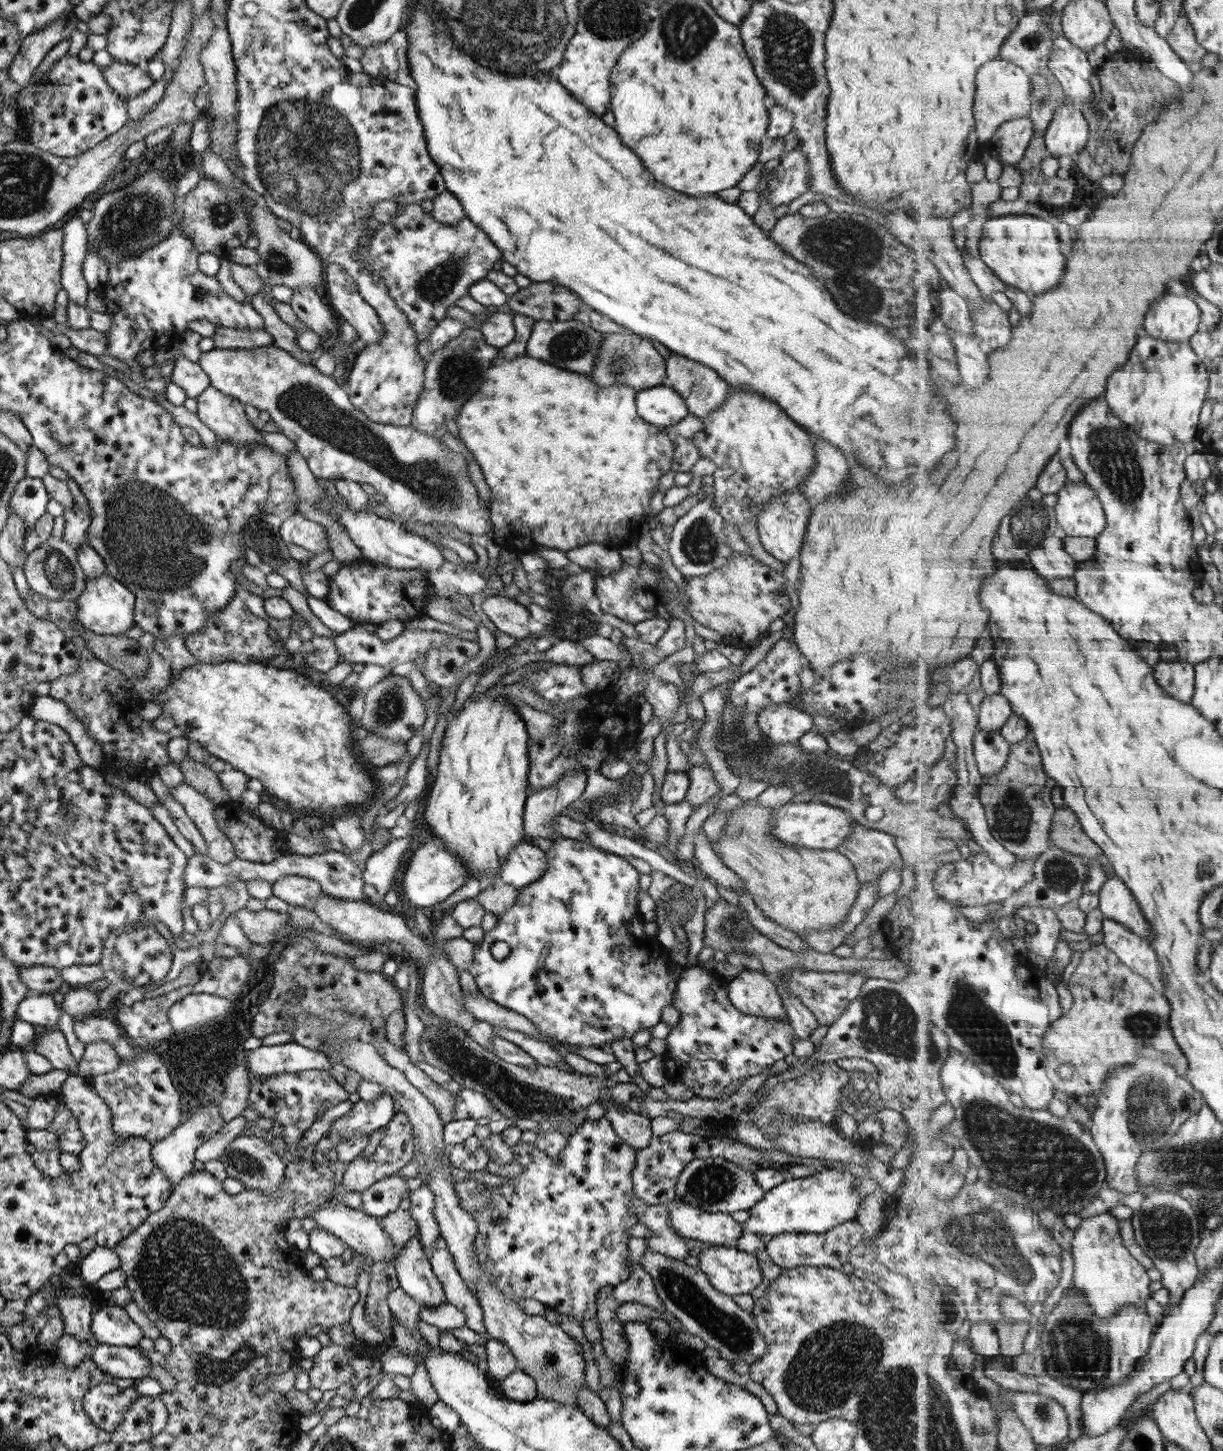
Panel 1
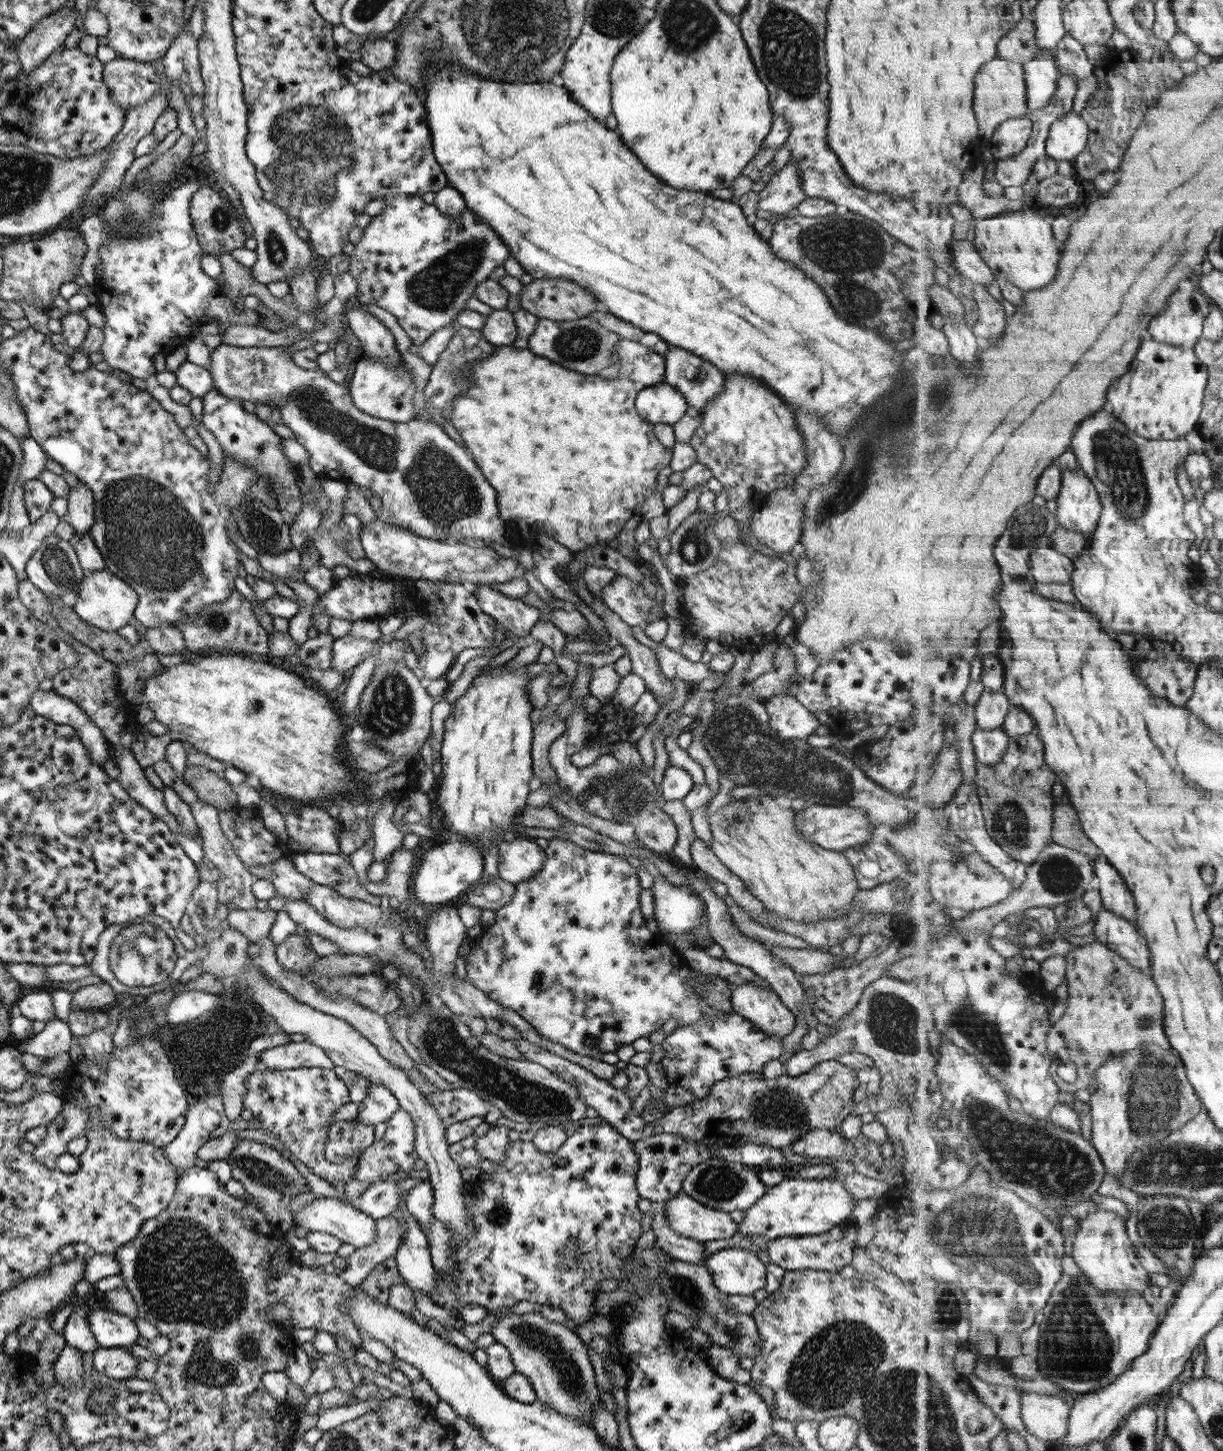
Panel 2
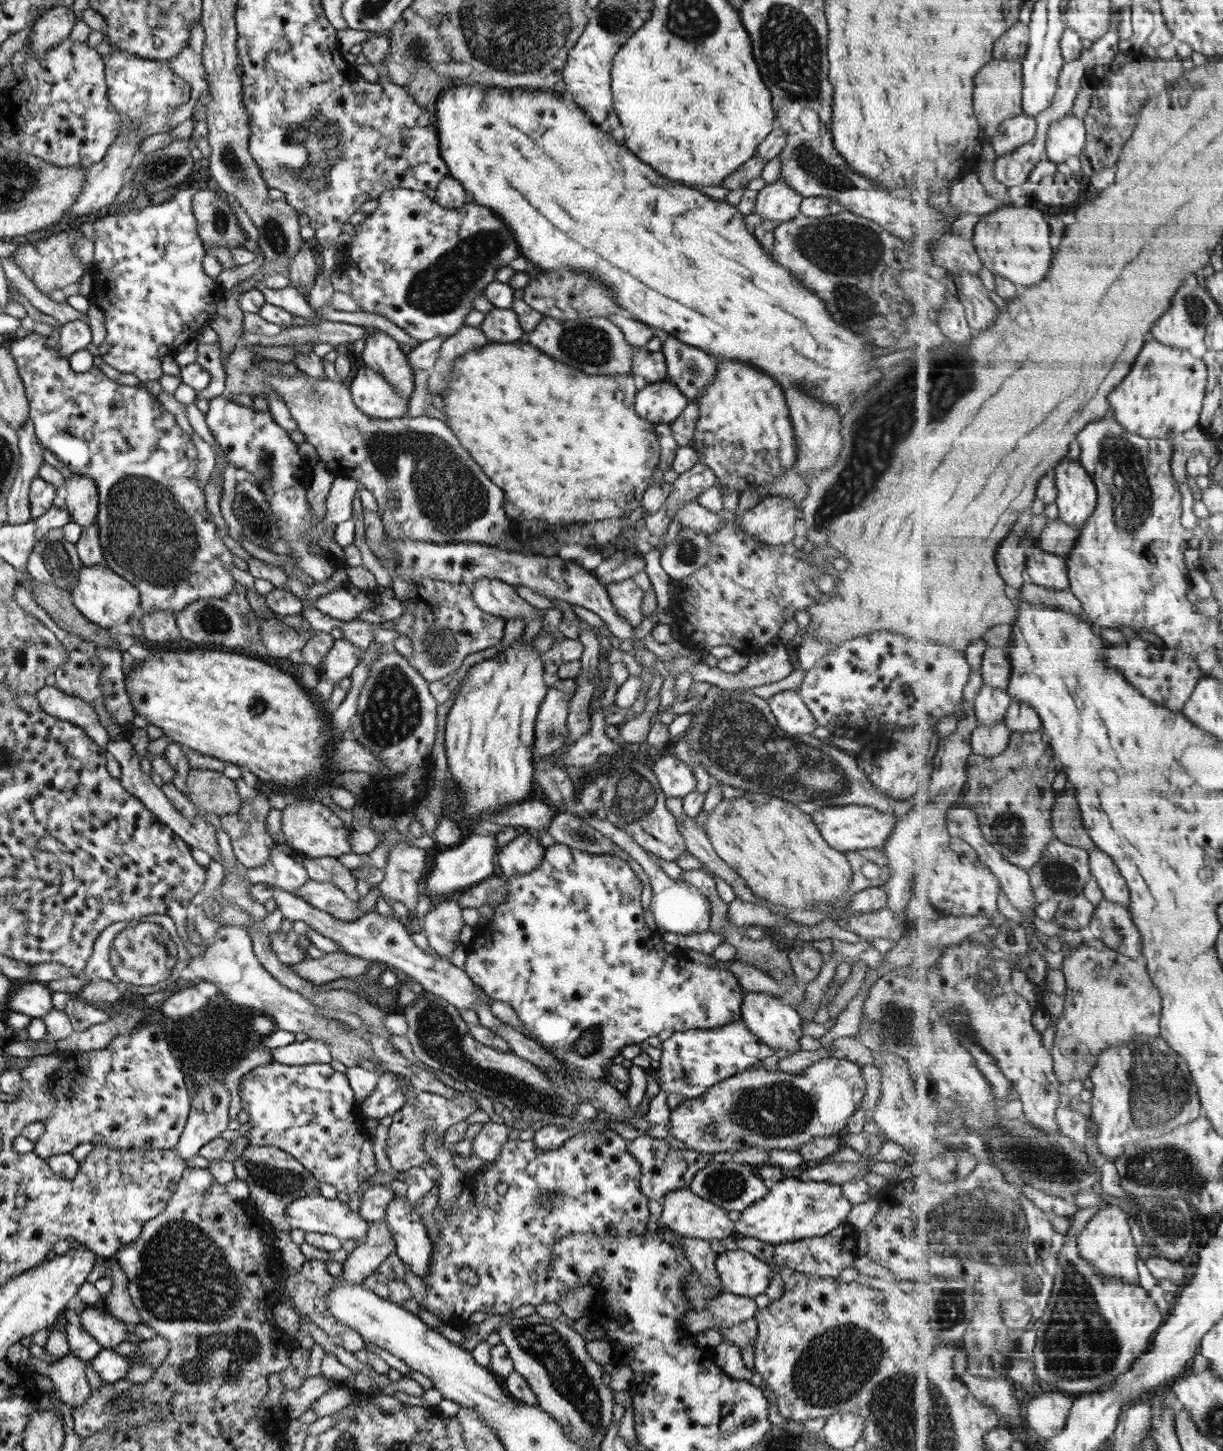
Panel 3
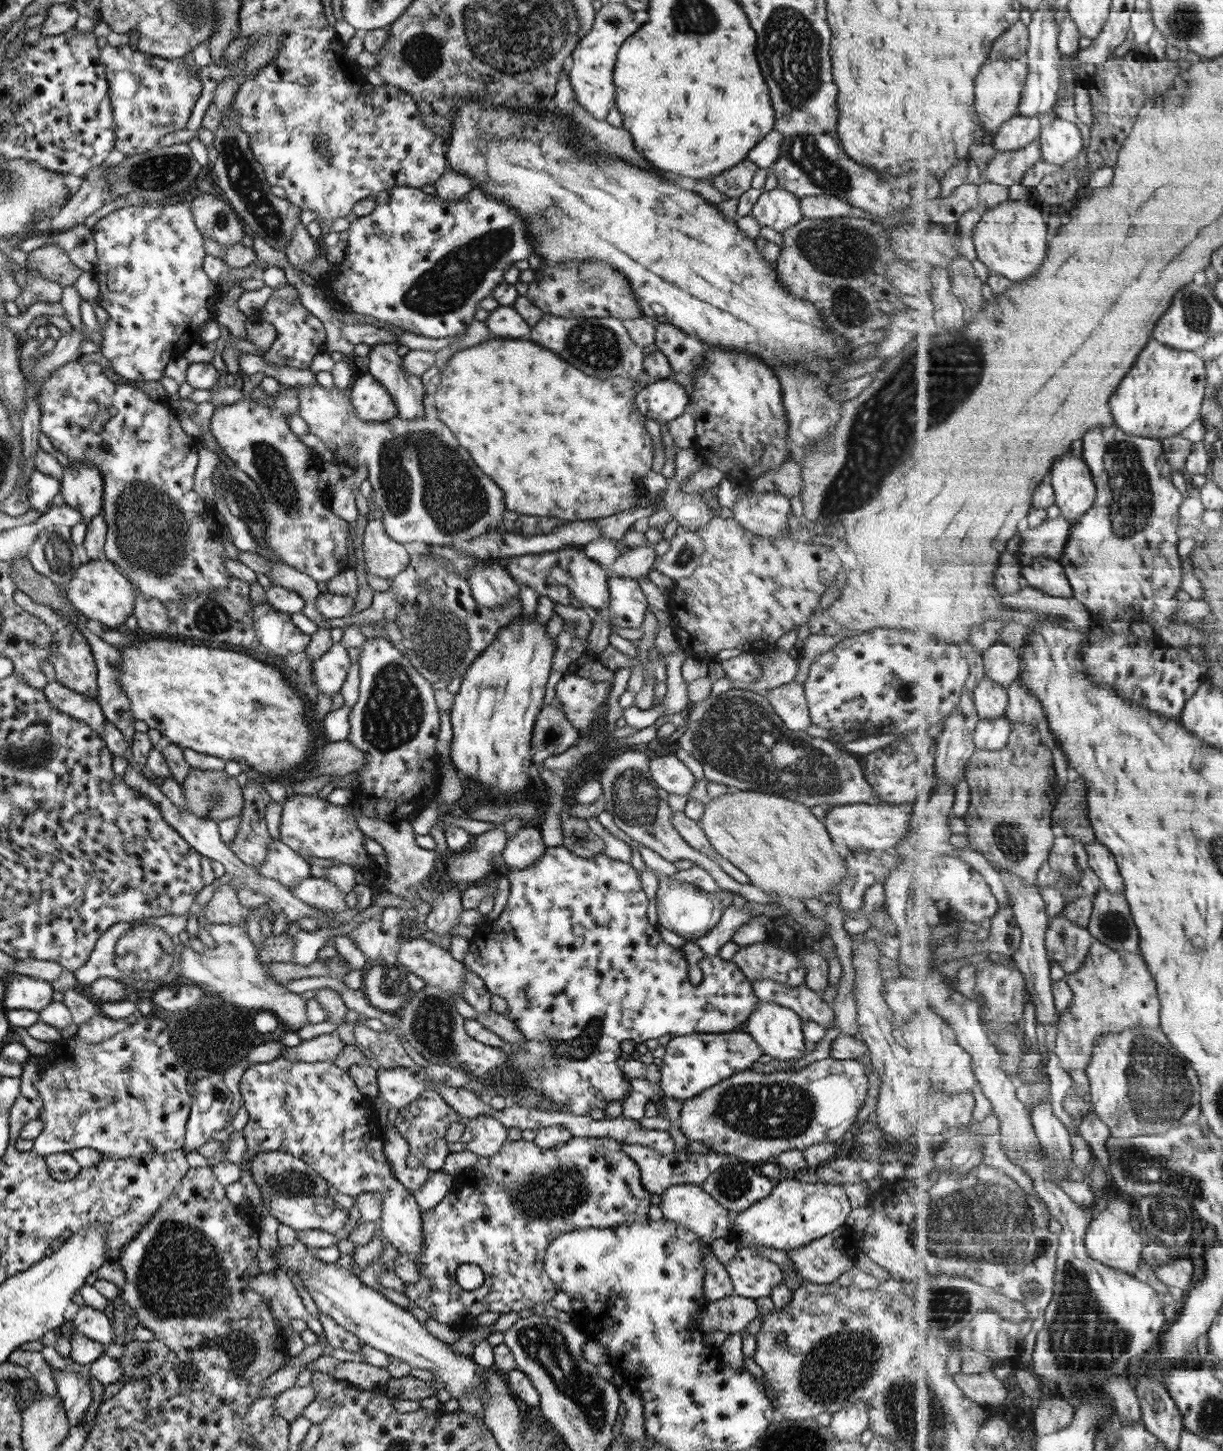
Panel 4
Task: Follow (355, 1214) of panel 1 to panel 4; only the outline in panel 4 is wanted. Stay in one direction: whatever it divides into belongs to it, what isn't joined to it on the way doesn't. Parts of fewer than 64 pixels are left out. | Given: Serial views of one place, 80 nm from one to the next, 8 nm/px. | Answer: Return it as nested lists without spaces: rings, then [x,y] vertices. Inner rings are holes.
[[[279,1190],[265,1200],[265,1205],[279,1224],[289,1226],[295,1232],[318,1229],[335,1235],[348,1219],[348,1214],[329,1197],[285,1197]]]

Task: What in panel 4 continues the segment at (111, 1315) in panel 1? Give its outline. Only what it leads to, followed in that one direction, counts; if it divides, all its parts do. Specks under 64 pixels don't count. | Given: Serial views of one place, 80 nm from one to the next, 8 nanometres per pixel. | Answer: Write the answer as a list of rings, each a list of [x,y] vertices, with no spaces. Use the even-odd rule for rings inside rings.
[[[89,1306],[79,1307],[73,1318],[66,1325],[64,1331],[76,1330],[89,1340],[105,1346],[115,1337],[111,1329],[111,1319],[107,1313],[101,1313]]]

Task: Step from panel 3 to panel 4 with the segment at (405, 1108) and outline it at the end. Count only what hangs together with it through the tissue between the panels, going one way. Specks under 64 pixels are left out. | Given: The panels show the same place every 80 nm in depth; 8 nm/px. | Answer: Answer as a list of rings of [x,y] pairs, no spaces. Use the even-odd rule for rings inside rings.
[[[429,1089],[419,1093],[410,1103],[398,1109],[393,1123],[394,1129],[407,1143],[408,1154],[417,1158],[420,1166],[425,1169],[439,1171],[449,1153],[444,1139],[446,1128],[452,1122],[457,1122],[460,1117],[460,1114],[455,1112],[437,1092]]]

